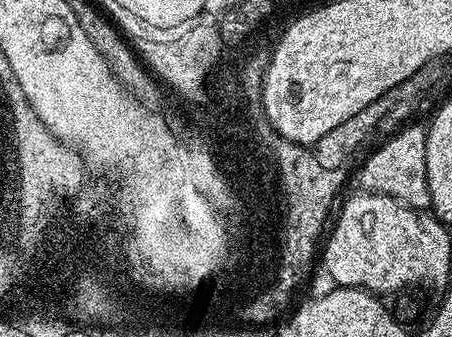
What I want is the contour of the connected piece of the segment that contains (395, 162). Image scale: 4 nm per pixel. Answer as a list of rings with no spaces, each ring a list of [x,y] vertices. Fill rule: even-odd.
[[[402,127],[385,143],[374,147],[365,165],[361,168],[360,187],[367,192],[378,192],[408,204],[410,208],[425,210],[429,208],[429,187],[427,186],[427,164],[425,162],[426,129]]]

